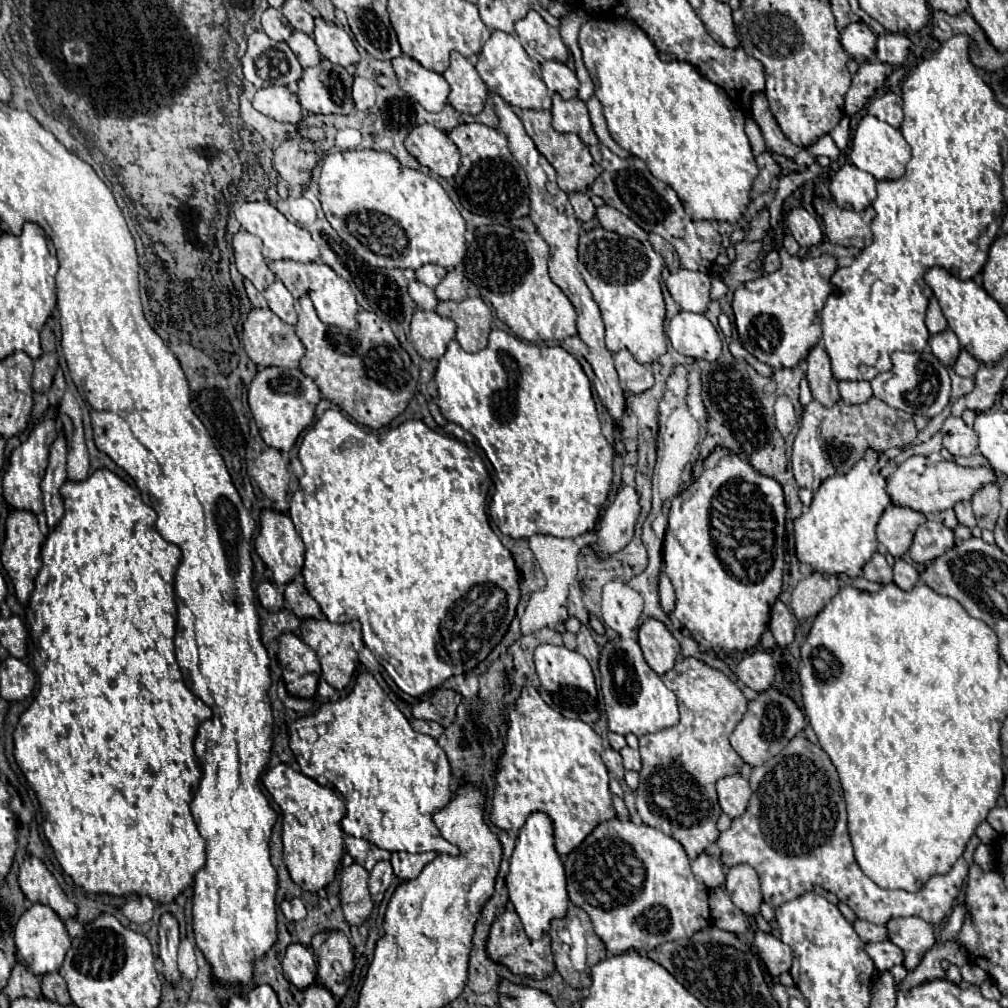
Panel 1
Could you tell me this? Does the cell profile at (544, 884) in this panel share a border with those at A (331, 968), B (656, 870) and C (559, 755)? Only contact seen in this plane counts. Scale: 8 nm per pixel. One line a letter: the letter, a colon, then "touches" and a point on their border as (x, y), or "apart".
A: apart
B: touches (565, 881)
C: touches (552, 829)

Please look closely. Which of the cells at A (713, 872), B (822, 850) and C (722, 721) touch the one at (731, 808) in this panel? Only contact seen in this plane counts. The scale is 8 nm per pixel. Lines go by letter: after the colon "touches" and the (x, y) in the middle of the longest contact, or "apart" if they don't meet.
A: apart
B: touches (748, 802)
C: touches (716, 790)

